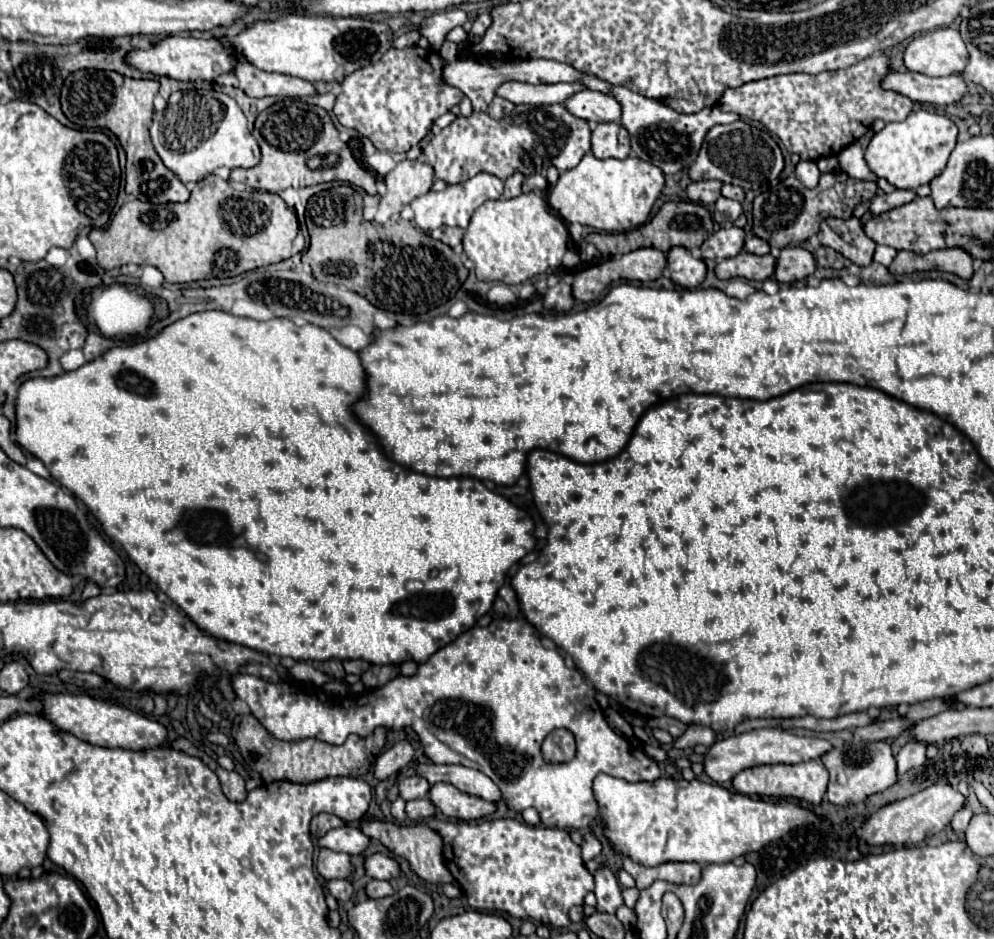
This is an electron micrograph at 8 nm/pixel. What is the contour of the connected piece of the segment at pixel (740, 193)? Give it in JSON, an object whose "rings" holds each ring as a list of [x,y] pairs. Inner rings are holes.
{"rings":[[[724,184],[724,186],[722,186],[722,196],[742,202],[742,200],[744,200],[744,190],[742,190],[740,186],[734,186],[734,184]]]}

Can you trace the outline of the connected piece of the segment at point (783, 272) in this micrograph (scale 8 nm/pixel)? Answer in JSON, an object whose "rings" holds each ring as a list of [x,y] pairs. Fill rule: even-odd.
{"rings":[[[802,246],[782,248],[776,262],[774,278],[778,282],[798,282],[810,276],[814,270],[816,270],[816,258],[812,252],[808,252]]]}

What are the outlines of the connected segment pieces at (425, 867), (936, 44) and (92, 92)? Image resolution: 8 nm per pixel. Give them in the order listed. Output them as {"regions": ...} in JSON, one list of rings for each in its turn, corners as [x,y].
{"regions":[[[[372,820],[372,822],[362,824],[362,832],[376,838],[376,840],[380,840],[394,856],[408,860],[412,872],[418,874],[424,882],[434,882],[434,884],[454,882],[452,874],[448,872],[448,868],[444,866],[444,860],[442,860],[442,838],[436,832],[432,832],[428,826],[424,826],[424,824],[396,826],[396,824]]],[[[938,28],[908,44],[904,64],[926,76],[950,76],[966,68],[968,50],[956,28]]],[[[78,70],[72,72],[62,86],[62,110],[70,122],[74,122],[82,130],[108,128],[114,132],[126,150],[126,192],[136,196],[138,200],[164,204],[164,202],[186,202],[190,192],[180,182],[180,178],[168,170],[160,156],[156,154],[148,128],[152,124],[154,106],[152,100],[158,94],[160,84],[156,80],[134,80],[126,78],[118,72],[108,70]]]]}

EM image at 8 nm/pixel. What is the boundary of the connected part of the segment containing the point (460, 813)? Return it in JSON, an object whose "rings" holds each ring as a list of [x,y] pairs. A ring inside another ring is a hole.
{"rings":[[[444,782],[434,784],[428,792],[428,798],[444,816],[456,820],[478,820],[490,816],[496,810],[492,802],[460,792],[452,784],[444,784]]]}

